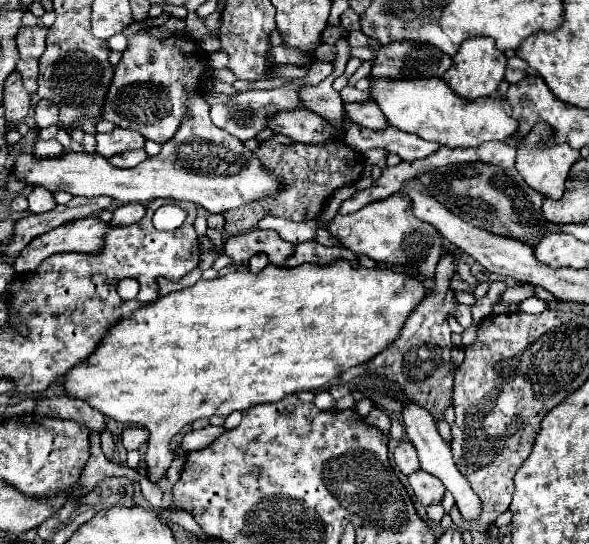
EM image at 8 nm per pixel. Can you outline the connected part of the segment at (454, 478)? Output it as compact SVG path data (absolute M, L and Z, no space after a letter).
M405 405L403 409L403 427L405 427L405 433L409 437L409 441L415 445L417 453L419 453L419 463L421 463L421 469L435 475L455 497L455 503L463 515L465 521L479 521L481 517L481 501L479 497L475 497L471 485L467 483L467 479L459 473L459 469L455 467L453 459L451 459L451 447L441 439L437 427L435 427L435 419L431 417L431 413L427 409L421 409L419 405Z

